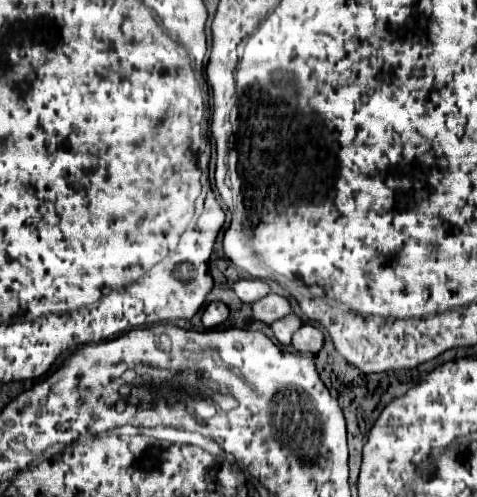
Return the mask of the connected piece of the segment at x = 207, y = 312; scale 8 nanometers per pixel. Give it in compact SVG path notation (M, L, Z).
M211 302L207 304L207 308L203 310L203 326L209 330L209 328L215 328L217 324L225 322L229 316L229 308L223 304L223 302Z

